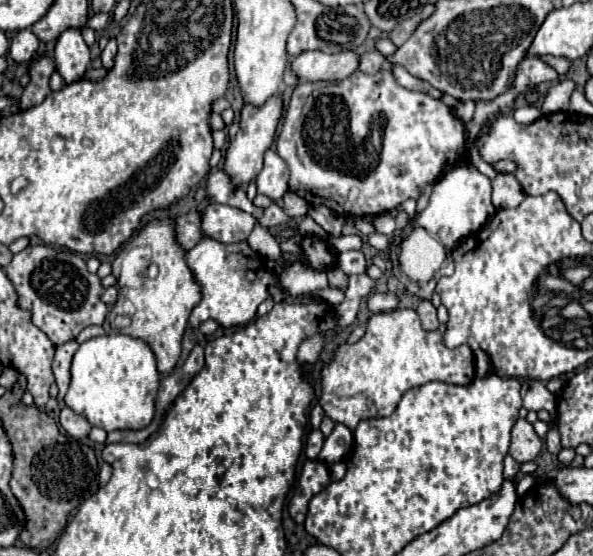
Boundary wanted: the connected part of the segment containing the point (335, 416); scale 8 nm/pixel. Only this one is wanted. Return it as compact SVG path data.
M391 310L385 314L373 314L367 322L365 336L359 342L337 346L333 360L321 370L319 404L333 422L341 422L355 430L365 418L389 416L397 408L401 396L415 386L433 380L469 384L473 376L473 352L467 344L447 348L439 330L425 332L421 328L415 310Z

